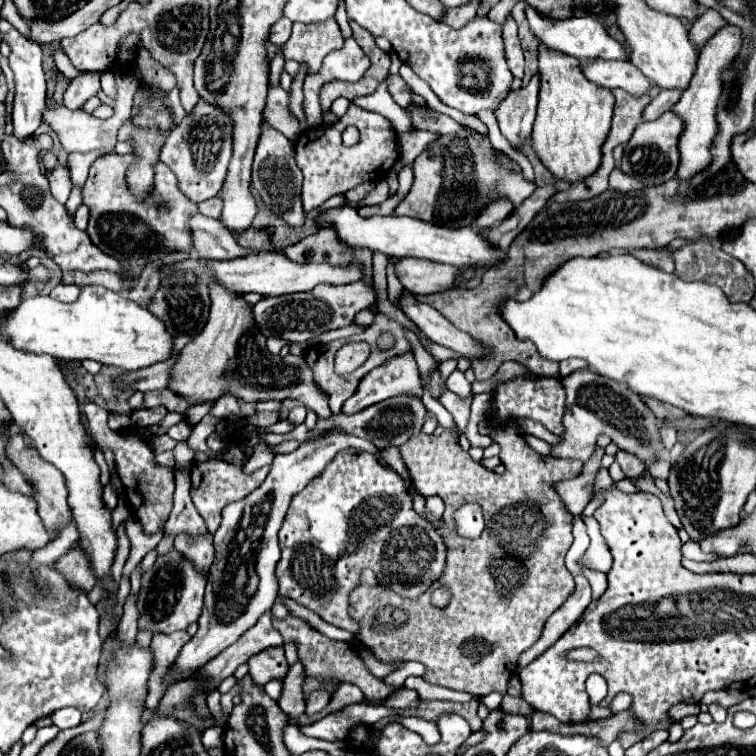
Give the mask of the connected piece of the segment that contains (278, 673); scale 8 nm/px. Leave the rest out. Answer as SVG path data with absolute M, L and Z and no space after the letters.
M268 647L266 651L260 651L256 655L252 655L248 659L248 667L250 667L250 677L264 685L266 681L270 681L272 677L284 679L288 665L284 659L284 647Z

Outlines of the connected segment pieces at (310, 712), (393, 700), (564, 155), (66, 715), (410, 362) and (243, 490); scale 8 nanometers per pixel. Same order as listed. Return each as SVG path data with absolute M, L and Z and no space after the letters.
M314 691L314 693L310 693L310 697L308 697L308 701L306 701L306 715L308 715L308 717L318 715L318 713L328 705L328 701L330 701L330 695L324 693L324 691Z
M402 689L400 693L394 693L386 701L386 705L394 707L394 709L414 709L414 707L418 707L418 693L412 689Z
M540 45L540 101L538 101L538 115L532 127L532 137L530 145L542 165L558 179L566 183L578 183L586 177L590 177L596 169L598 163L602 161L602 143L608 137L610 131L610 121L612 121L612 109L614 109L614 97L610 89L598 87L592 81L588 81L582 71L578 59L564 55L560 51L546 49Z
M64 707L64 709L54 711L54 715L50 719L58 729L68 729L68 727L74 727L74 725L78 725L82 721L82 713L78 709L74 709L74 707Z
M410 351L406 355L396 355L394 359L388 359L384 365L372 369L358 385L358 391L344 403L342 413L358 413L374 403L380 403L396 395L422 397L418 367Z
M210 457L208 461L196 461L192 465L192 501L198 509L198 513L204 517L206 527L210 533L214 533L220 527L220 511L248 493L252 493L252 483L254 483L254 473L244 473L242 463L232 463L224 459L214 459Z

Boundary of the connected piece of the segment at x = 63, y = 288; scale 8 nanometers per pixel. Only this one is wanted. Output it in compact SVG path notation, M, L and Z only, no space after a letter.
M58 285L50 293L52 299L64 301L64 303L72 303L74 299L78 299L78 295L80 295L80 287L76 287L76 285Z

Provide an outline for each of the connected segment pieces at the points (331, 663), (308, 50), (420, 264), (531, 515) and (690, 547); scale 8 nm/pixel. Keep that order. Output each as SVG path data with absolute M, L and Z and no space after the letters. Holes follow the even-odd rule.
M288 615L284 621L276 621L276 619L274 619L272 623L274 623L274 627L280 631L280 635L284 637L284 643L298 643L298 659L302 662L302 665L304 665L304 673L306 673L306 675L314 675L314 677L318 677L318 679L332 679L332 677L334 677L334 679L340 681L340 683L344 683L344 681L346 681L346 683L354 683L354 685L358 685L358 687L362 689L364 697L366 697L370 703L374 703L374 705L382 705L382 703L396 691L394 687L386 685L384 679L374 677L374 675L366 669L364 661L358 657L358 651L354 651L354 649L350 647L350 643L346 643L346 641L332 641L332 639L320 635L318 631L312 629L303 620L292 617L292 615Z
M334 17L312 25L294 23L292 35L282 47L274 45L272 41L266 41L266 59L268 63L272 63L276 53L282 51L286 61L292 59L292 61L304 63L308 65L308 73L318 73L324 57L330 51L336 51L338 47L342 47L342 43L344 39L340 35L340 27Z
M402 257L390 261L394 263L396 277L404 285L404 289L412 291L414 295L430 295L446 291L454 287L454 279L458 275L458 267L454 265L442 265L416 257Z
M506 425L504 433L508 433L508 445L518 445L518 457L508 455L506 471L502 475L488 473L479 462L468 457L468 453L460 447L458 443L458 431L456 429L444 429L440 436L426 435L418 433L414 435L408 443L404 443L402 457L406 461L406 467L414 479L416 489L422 495L440 495L444 499L444 525L438 527L446 547L448 547L448 557L446 557L446 573L440 583L434 583L420 599L408 601L398 597L392 591L386 591L378 585L374 573L366 569L362 573L362 581L358 589L352 591L350 595L350 611L352 615L362 623L362 631L355 636L363 646L368 647L374 655L378 655L382 661L394 661L394 659L404 659L404 661L420 661L426 665L426 675L424 681L432 685L442 685L454 691L466 691L472 693L474 697L484 697L492 691L502 695L500 709L506 713L516 713L522 717L532 719L532 729L534 731L554 731L562 735L594 735L600 739L602 745L610 745L622 731L640 731L642 723L630 715L630 711L620 711L614 713L608 719L598 719L590 723L562 723L556 721L550 713L536 711L530 707L522 697L510 697L508 691L508 681L512 673L518 667L518 657L522 651L526 651L530 645L536 643L540 637L540 631L546 623L546 619L566 601L566 597L574 591L574 577L570 571L564 567L564 555L572 545L572 513L566 509L562 503L560 495L554 491L556 481L572 479L582 473L584 463L576 459L560 459L560 457L544 457L536 453L520 435L516 425ZM465 503L478 503L484 511L484 531L476 539L460 537L456 533L456 523L454 523L454 513ZM436 589L448 589L450 591L450 603L446 607L436 607L432 605L430 597ZM384 605L398 607L402 609L408 619L404 625L396 629L385 629L380 632L376 626L375 615L378 609Z
M693 541L686 542L682 545L681 555L695 561L712 561L712 559L718 559L718 555L716 554L702 552L699 545Z

